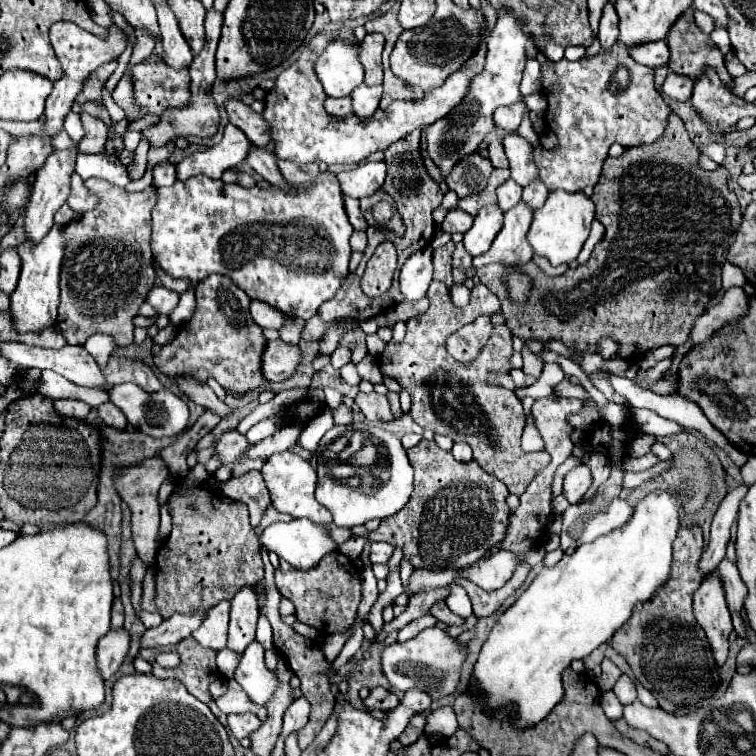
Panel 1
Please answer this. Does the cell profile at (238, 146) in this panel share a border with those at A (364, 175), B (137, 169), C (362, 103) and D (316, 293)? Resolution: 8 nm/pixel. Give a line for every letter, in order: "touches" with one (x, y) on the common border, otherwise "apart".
A: apart
B: apart
C: apart
D: touches (199, 174)

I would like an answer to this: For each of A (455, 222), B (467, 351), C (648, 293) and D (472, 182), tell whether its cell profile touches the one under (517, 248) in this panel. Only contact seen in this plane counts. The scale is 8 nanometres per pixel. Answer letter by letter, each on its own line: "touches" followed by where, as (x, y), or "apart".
A: apart
B: apart
C: touches (492, 263)
D: apart

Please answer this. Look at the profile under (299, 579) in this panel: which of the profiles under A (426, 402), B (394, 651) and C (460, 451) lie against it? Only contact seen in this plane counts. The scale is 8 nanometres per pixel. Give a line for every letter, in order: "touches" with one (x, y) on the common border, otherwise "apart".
A: apart
B: apart
C: apart

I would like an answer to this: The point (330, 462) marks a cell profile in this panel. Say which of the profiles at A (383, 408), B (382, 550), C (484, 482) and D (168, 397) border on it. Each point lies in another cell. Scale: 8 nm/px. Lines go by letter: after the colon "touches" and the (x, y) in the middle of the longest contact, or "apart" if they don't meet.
A: touches (373, 423)
B: apart
C: touches (412, 487)
D: apart

